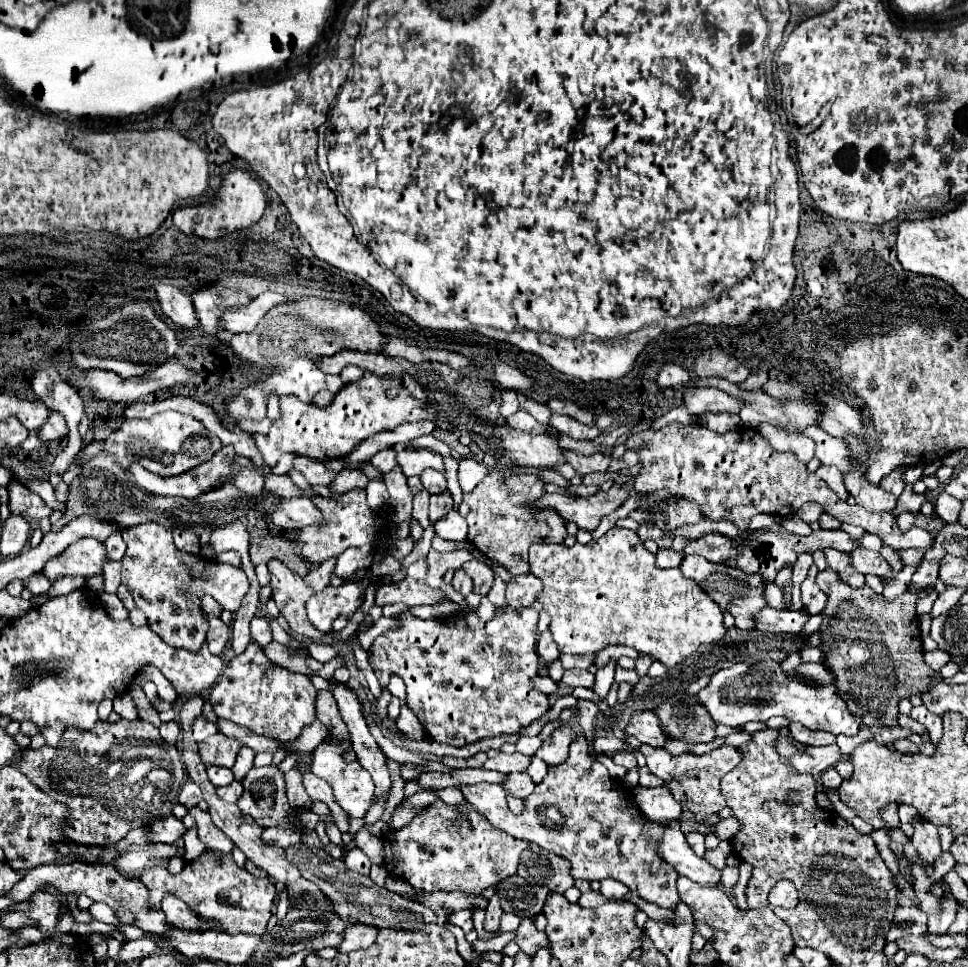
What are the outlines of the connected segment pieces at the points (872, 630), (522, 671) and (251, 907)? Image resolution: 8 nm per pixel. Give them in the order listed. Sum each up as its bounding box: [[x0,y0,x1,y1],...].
[[818,568,934,726],[370,606,550,746],[140,852,274,934]]

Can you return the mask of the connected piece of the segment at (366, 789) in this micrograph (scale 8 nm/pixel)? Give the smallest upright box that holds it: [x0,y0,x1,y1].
[312,740,374,818]

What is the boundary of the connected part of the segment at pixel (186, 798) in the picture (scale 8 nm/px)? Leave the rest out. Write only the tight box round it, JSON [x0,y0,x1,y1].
[178,780,202,808]

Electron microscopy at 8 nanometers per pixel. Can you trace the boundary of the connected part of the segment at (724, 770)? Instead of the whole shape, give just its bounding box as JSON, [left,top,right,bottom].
[640,744,742,824]

